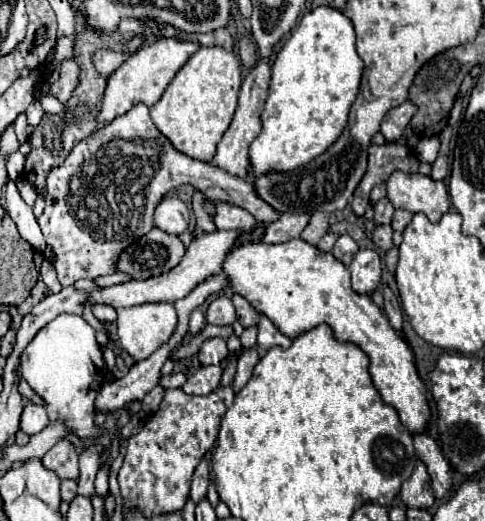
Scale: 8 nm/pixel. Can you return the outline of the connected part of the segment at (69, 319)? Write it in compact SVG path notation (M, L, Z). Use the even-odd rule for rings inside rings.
M59 314L41 328L21 354L21 374L47 402L51 420L63 420L79 438L93 438L103 432L95 424L95 396L103 384L107 368L95 340L95 328L89 326L83 316Z

